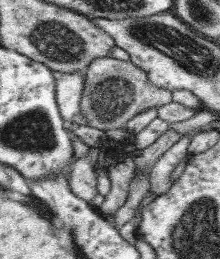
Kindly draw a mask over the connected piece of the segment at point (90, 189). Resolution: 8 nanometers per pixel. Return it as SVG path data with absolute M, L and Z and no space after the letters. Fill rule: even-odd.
M89 147L85 155L74 159L68 172L69 190L86 203L97 194L93 162L97 160L98 150L97 147Z

